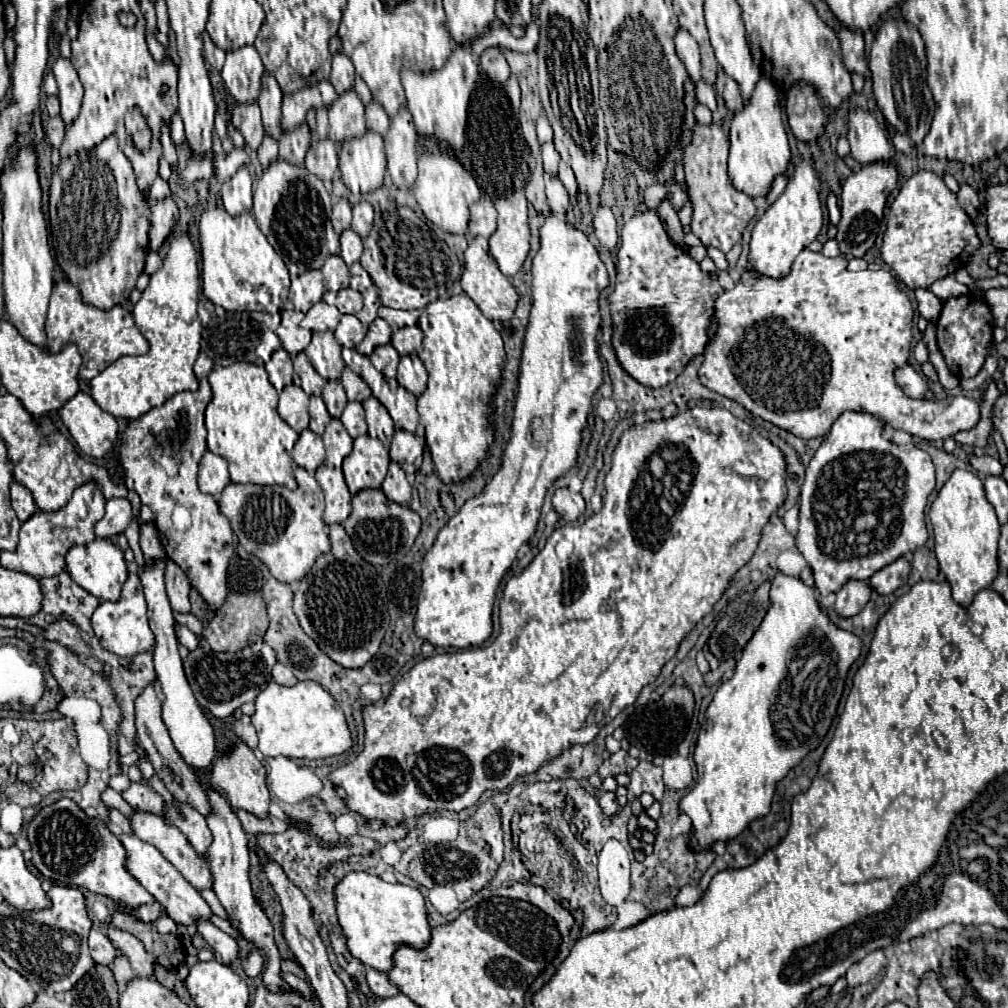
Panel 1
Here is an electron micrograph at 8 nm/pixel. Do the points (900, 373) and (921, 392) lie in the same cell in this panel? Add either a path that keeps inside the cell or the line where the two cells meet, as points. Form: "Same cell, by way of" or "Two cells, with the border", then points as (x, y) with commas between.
Same cell, by way of (912, 380)

